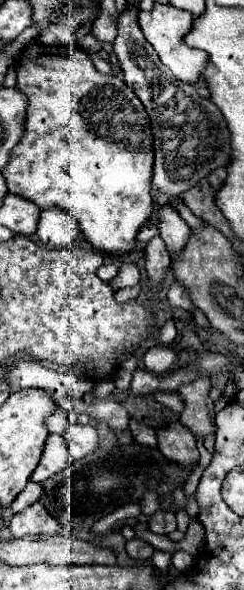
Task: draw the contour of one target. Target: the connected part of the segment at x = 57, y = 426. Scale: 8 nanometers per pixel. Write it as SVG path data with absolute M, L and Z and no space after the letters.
M51 413L47 419L45 419L45 427L49 429L49 433L59 433L63 435L65 433L65 427L67 427L67 415L65 413Z

